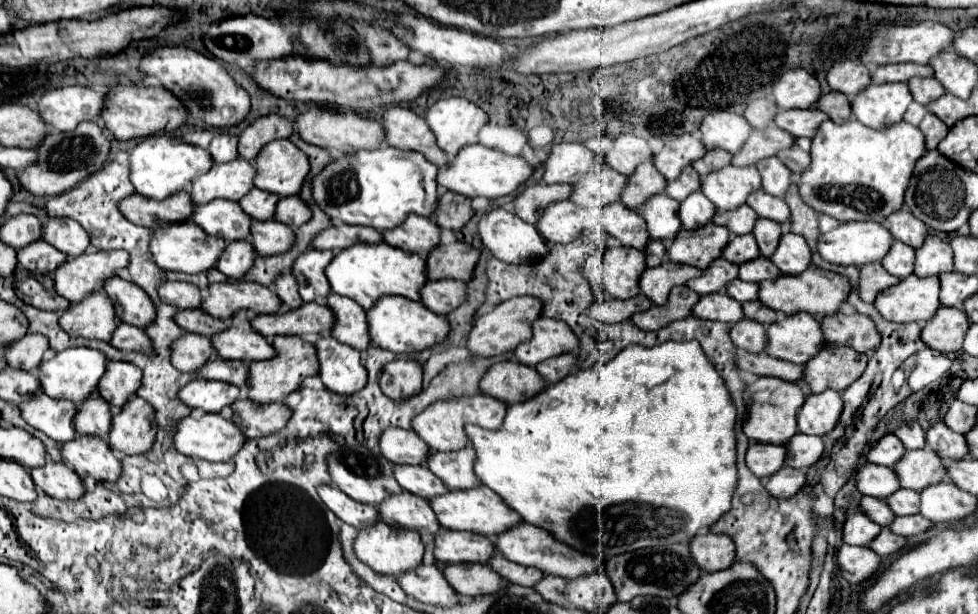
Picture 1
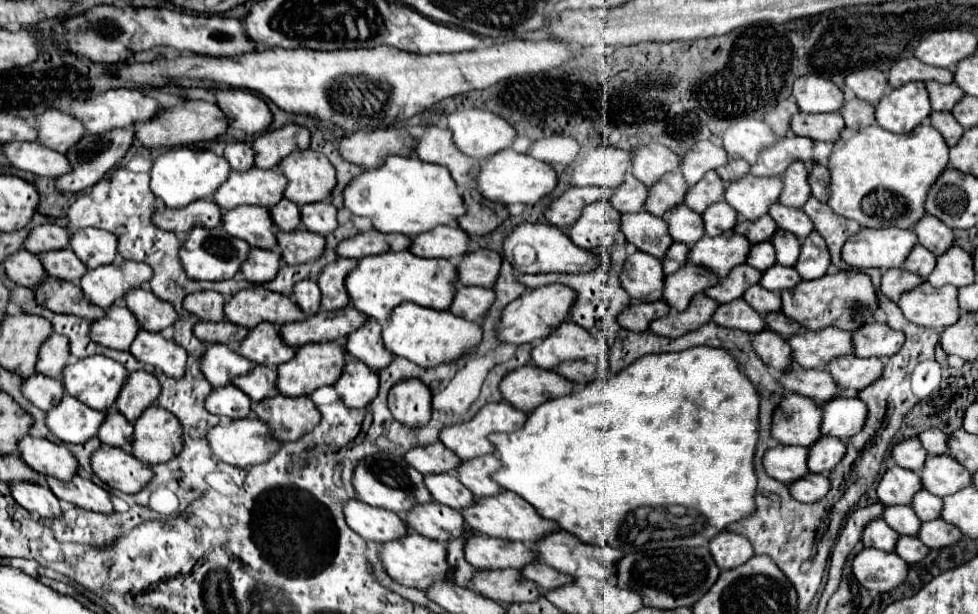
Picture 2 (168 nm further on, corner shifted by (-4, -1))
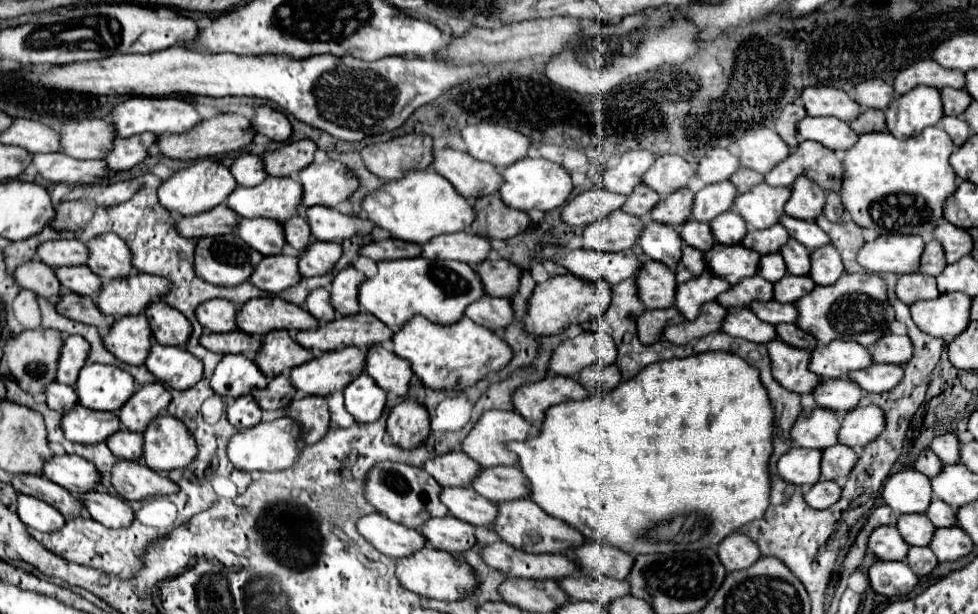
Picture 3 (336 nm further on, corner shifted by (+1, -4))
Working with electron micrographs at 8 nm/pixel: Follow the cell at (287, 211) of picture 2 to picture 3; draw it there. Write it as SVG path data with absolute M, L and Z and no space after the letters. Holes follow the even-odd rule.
M293 217L293 219L285 221L283 225L285 225L287 243L291 247L295 247L297 253L301 255L301 249L307 249L311 245L311 229L309 229L309 223L305 221L305 217Z

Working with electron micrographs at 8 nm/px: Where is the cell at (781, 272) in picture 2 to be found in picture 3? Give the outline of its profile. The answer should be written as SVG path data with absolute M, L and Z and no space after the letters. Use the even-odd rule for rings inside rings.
M785 275L781 281L775 283L775 301L779 303L795 303L805 293L813 291L815 283L809 275L797 277L797 275Z

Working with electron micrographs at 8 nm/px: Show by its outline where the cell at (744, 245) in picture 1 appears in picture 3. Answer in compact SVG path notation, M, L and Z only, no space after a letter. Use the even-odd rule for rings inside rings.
M771 253L771 255L763 255L761 257L761 263L759 263L759 271L757 275L765 277L767 281L775 283L779 281L781 277L787 275L787 267L785 267L785 261L779 253Z

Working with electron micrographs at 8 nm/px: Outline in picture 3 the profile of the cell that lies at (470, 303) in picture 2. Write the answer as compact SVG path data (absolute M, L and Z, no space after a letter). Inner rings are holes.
M485 295L479 301L471 303L465 315L487 329L501 333L513 321L513 305L511 305L511 299Z

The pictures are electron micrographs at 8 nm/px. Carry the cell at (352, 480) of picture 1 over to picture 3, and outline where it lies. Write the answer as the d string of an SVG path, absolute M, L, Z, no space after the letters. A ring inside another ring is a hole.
M383 461L369 471L367 489L365 489L365 497L381 515L415 531L419 531L419 527L431 517L447 515L447 507L441 503L439 493L441 493L441 485L429 473L425 473L419 467L391 463L391 461Z

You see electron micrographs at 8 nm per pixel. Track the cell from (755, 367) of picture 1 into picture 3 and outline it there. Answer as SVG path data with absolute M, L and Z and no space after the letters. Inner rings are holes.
M825 379L823 385L815 389L813 397L819 407L845 413L861 403L863 389L851 379Z

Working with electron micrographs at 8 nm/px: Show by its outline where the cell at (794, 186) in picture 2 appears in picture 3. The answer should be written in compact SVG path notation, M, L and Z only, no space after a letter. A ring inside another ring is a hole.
M799 177L791 187L791 199L785 205L785 213L795 219L815 221L825 207L825 191L807 177Z

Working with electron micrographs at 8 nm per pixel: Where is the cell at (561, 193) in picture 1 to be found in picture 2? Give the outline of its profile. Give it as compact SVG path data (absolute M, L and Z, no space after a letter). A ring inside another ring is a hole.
M586 186L586 188L568 188L562 192L556 200L552 200L544 208L544 216L552 226L570 226L580 210L596 200L606 200L612 196L610 188L600 188L600 186Z

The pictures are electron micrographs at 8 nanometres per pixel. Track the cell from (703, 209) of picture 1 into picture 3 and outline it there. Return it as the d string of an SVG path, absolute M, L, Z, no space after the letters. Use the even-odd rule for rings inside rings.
M727 211L727 213L719 215L709 225L713 229L715 241L723 243L723 245L737 245L737 243L741 243L741 237L745 237L745 233L747 233L745 219L741 219L733 211Z

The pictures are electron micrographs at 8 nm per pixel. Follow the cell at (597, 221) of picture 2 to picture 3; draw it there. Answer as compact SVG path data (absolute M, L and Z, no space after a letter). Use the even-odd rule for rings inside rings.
M615 211L609 217L585 227L583 245L585 249L595 249L601 253L627 251L633 245L637 245L637 239L643 233L643 229L643 219L623 211Z

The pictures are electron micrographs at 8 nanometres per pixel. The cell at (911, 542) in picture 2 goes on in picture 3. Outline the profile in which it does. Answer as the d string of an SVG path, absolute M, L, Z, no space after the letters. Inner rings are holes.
M911 547L909 555L907 555L907 563L915 571L915 575L925 577L937 567L939 561L929 547Z

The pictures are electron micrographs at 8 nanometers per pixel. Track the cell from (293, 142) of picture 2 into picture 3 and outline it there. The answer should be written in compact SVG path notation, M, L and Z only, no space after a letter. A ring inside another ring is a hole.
M309 139L291 141L277 151L265 153L265 171L269 175L275 175L275 177L281 177L281 175L293 177L305 165L313 163L315 151L317 151L317 145Z

